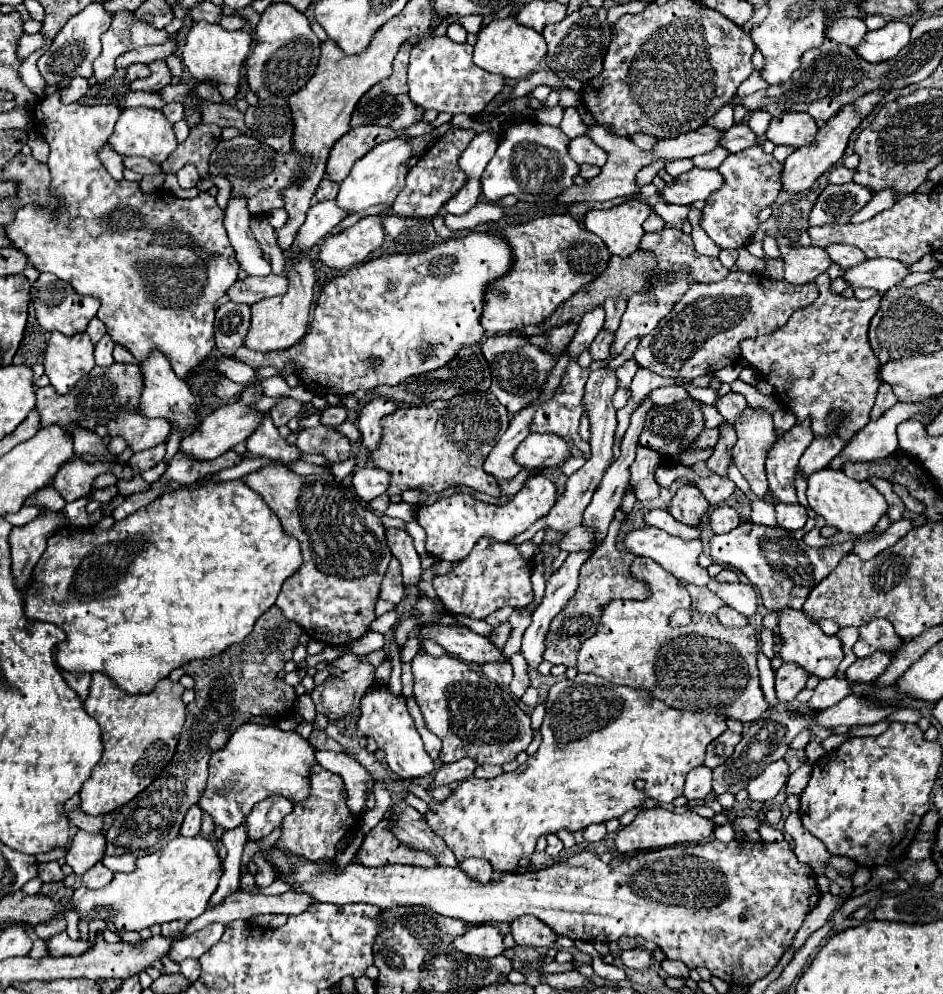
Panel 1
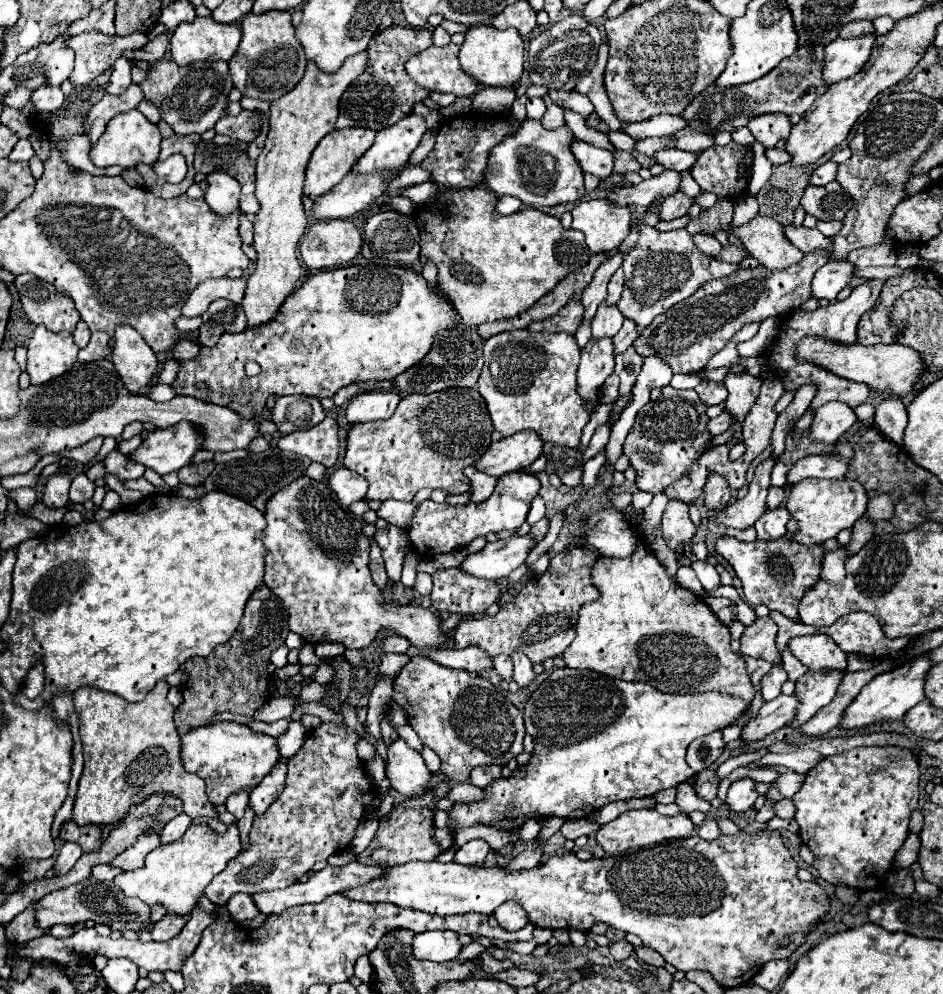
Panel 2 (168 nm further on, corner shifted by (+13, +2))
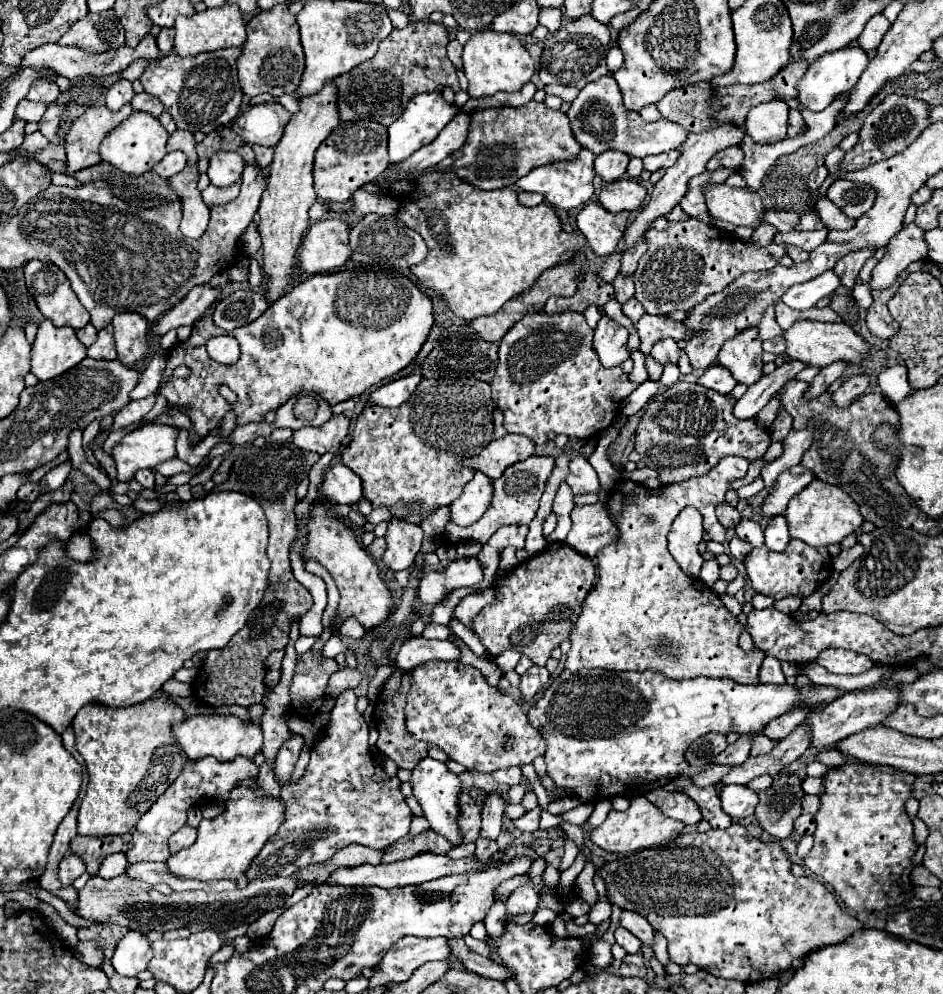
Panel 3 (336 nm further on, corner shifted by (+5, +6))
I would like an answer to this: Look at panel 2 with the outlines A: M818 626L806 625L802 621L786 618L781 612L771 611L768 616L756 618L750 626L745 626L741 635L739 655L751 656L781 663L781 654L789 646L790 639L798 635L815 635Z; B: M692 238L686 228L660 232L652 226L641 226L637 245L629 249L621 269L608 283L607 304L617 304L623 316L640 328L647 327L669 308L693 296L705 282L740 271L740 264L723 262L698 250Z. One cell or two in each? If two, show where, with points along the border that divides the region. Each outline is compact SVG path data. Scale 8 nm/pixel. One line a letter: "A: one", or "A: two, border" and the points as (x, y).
A: two, border (768, 615), (777, 626), (775, 646), (781, 653)
B: two, border (621, 268), (624, 280), (617, 303)

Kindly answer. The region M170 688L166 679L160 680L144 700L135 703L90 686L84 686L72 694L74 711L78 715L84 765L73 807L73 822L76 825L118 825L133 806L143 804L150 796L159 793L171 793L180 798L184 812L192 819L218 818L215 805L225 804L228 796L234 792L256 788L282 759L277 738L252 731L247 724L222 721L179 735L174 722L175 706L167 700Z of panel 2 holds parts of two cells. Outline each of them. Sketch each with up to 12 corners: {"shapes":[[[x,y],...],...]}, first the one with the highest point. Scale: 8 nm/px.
{"shapes":[[[160,680],[135,703],[72,694],[84,765],[76,825],[118,825],[171,793],[218,818],[180,761]],[[222,721],[180,735],[213,805],[256,788],[277,738]]]}

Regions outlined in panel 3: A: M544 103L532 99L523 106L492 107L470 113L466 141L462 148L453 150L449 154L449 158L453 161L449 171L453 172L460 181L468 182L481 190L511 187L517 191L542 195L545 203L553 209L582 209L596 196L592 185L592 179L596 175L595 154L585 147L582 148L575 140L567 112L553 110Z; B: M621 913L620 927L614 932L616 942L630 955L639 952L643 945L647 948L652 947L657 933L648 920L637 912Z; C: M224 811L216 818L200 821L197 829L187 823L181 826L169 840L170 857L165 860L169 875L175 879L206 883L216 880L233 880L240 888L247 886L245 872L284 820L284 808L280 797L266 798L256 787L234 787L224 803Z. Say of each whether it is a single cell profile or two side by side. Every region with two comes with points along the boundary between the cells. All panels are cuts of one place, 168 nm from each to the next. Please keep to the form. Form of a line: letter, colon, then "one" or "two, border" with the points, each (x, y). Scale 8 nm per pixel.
A: two, border (582, 148), (570, 158), (555, 159), (541, 166), (533, 167), (514, 183), (514, 187)
B: two, border (620, 925), (631, 931), (643, 944)
C: two, border (197, 829), (196, 837), (190, 844), (176, 852), (170, 853)

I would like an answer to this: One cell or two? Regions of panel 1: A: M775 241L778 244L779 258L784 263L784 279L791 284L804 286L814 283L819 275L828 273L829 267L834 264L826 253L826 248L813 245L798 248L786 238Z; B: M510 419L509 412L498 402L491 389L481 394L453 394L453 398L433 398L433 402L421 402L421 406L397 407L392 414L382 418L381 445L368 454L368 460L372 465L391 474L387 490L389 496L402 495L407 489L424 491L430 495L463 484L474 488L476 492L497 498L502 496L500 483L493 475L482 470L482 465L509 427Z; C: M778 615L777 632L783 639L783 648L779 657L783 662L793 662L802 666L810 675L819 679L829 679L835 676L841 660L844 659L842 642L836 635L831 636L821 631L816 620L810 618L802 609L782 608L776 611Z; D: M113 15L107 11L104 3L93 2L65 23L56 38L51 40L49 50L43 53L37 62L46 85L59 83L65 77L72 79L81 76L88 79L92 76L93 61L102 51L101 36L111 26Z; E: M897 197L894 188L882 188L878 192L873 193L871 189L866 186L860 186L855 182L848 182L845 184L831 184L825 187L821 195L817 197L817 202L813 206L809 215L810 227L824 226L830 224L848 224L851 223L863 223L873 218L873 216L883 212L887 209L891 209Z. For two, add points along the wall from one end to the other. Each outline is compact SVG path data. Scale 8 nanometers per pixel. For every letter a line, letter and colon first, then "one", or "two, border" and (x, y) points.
A: one
B: one
C: one
D: one
E: two, border (873, 193), (870, 200), (850, 218), (851, 220)

